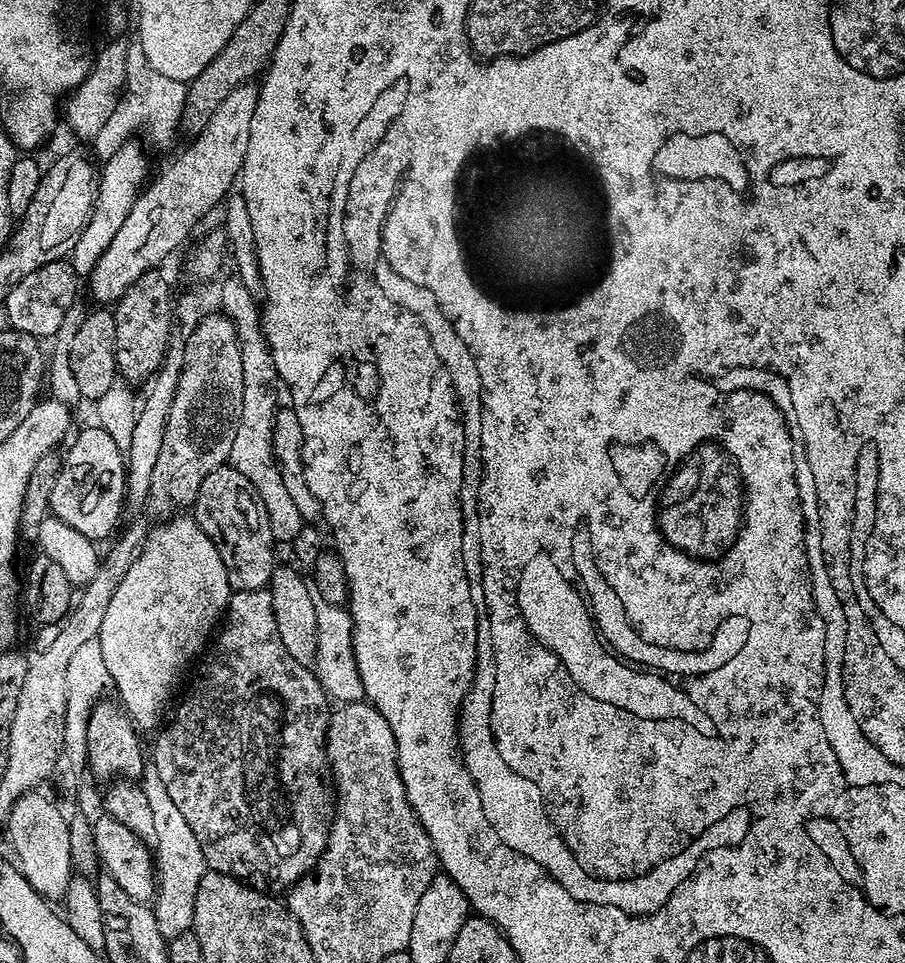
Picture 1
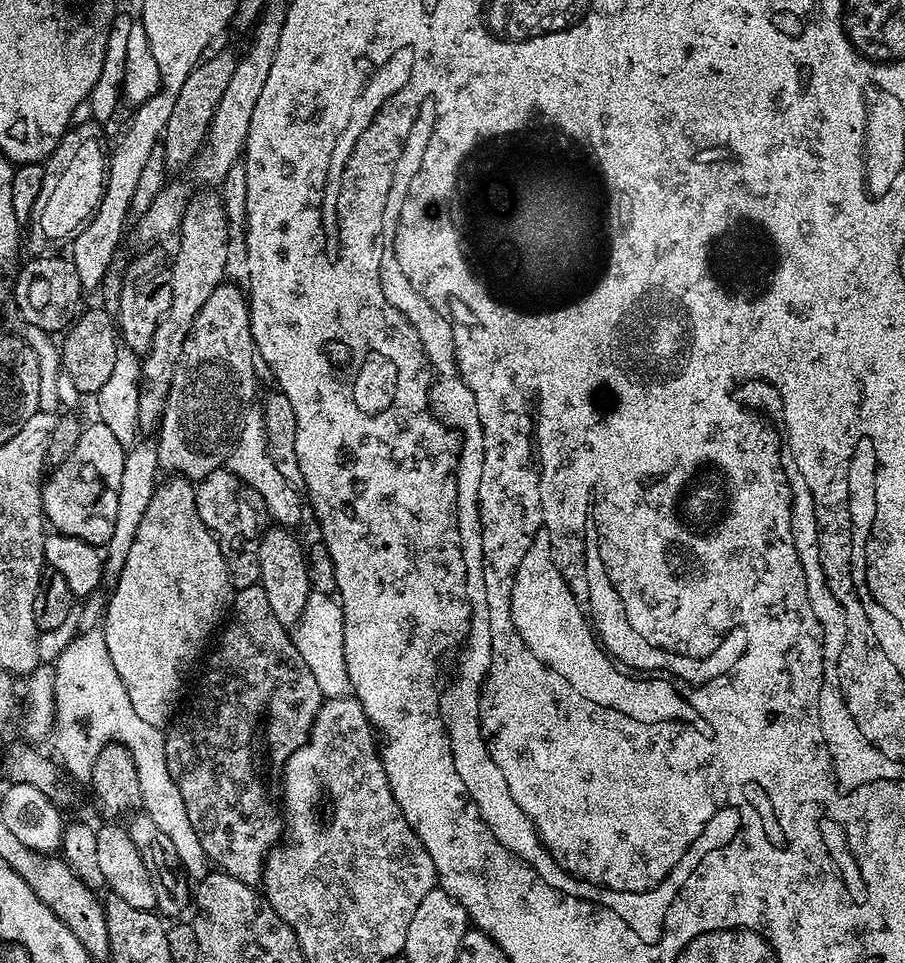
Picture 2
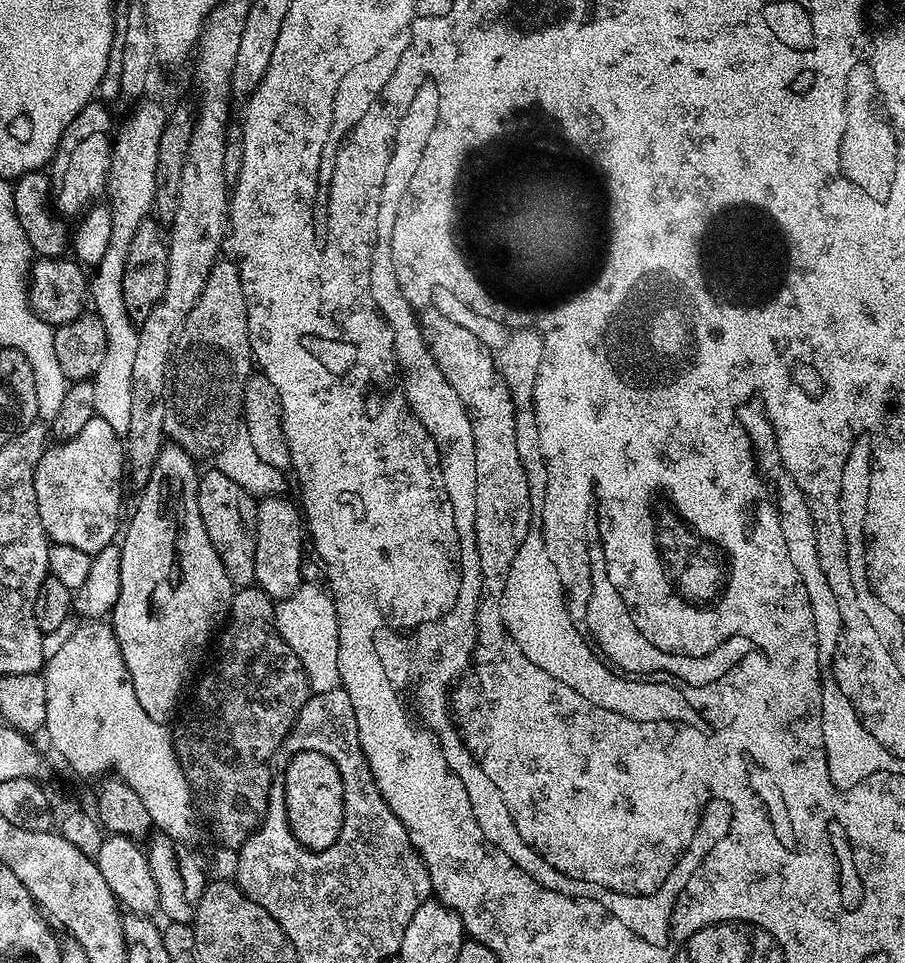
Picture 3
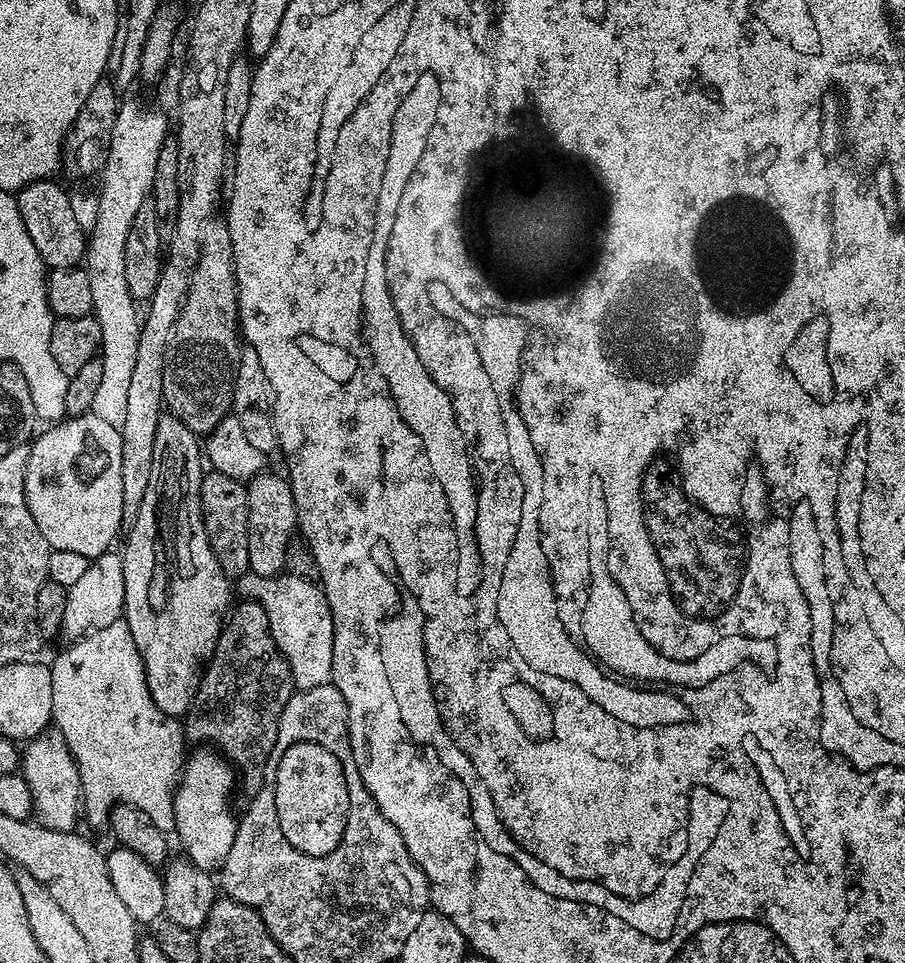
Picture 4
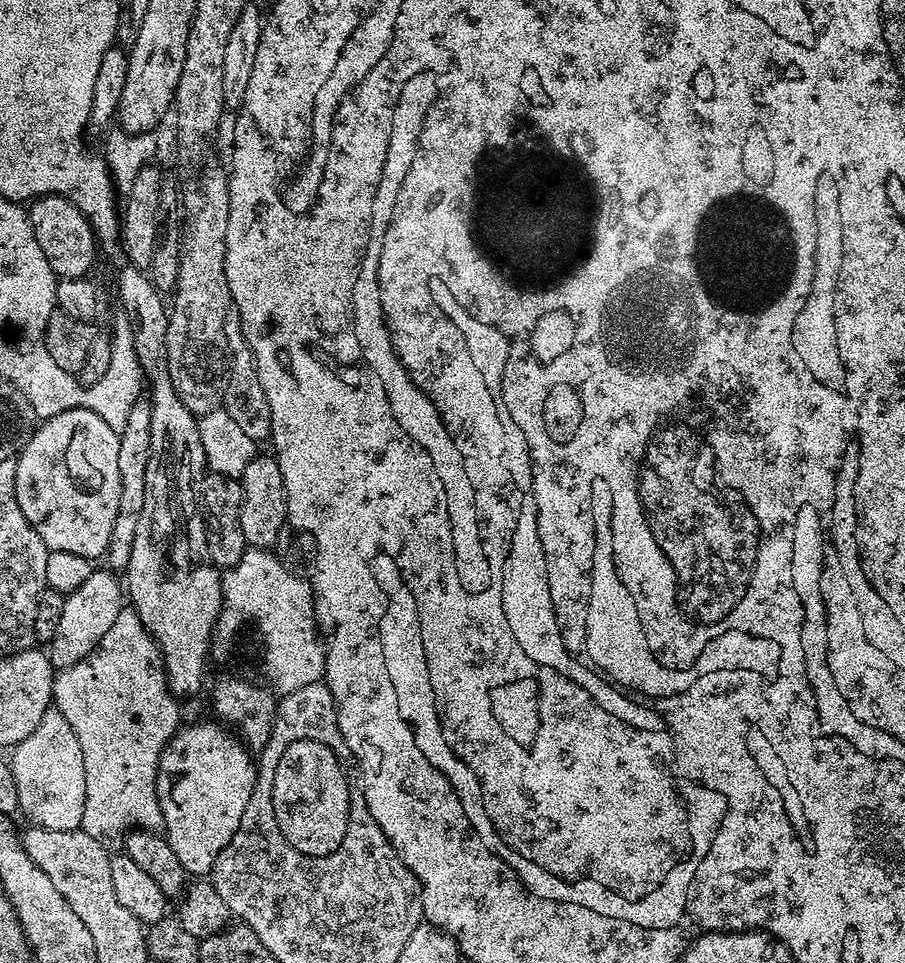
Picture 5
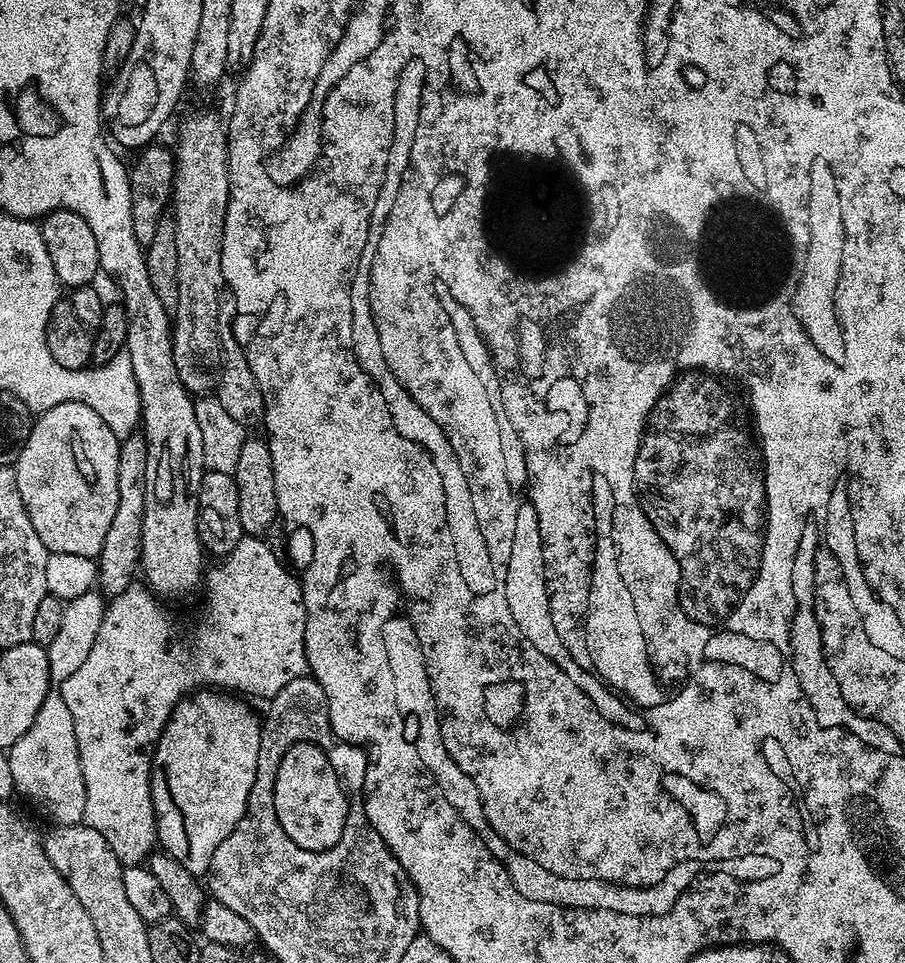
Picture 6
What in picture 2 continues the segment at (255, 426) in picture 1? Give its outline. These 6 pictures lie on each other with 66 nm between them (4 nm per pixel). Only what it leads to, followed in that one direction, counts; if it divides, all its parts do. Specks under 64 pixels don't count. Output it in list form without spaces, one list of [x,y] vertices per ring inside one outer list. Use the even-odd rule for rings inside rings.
[[[249,411],[243,417],[242,423],[239,425],[226,467],[229,472],[234,473],[238,478],[242,478],[242,482],[246,482],[246,486],[250,486],[250,490],[254,490],[258,494],[258,498],[262,498],[265,513],[271,519],[273,516],[276,519],[273,521],[277,525],[289,530],[295,529],[297,527],[295,524],[303,518],[304,512],[306,516],[305,501],[302,499],[301,493],[296,492],[294,486],[290,486],[286,482],[286,478],[282,478],[281,472],[270,459],[266,434],[264,433],[263,415],[259,411],[251,412]]]

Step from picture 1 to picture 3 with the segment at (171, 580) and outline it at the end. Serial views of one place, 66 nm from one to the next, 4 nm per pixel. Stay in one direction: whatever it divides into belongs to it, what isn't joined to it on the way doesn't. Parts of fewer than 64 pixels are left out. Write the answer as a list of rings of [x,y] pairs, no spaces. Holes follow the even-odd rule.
[[[171,442],[165,443],[158,454],[150,478],[142,485],[141,492],[144,493],[136,504],[136,513],[122,532],[124,542],[119,545],[121,589],[117,604],[110,613],[110,623],[118,638],[134,692],[138,694],[138,702],[154,722],[163,724],[177,719],[181,711],[179,696],[192,676],[192,667],[200,651],[207,646],[212,635],[212,639],[217,635],[232,611],[232,583],[222,566],[222,558],[218,558],[218,550],[214,550],[210,542],[210,534],[206,534],[206,526],[202,526],[202,514],[198,514],[201,473],[196,472],[196,464],[190,453]]]

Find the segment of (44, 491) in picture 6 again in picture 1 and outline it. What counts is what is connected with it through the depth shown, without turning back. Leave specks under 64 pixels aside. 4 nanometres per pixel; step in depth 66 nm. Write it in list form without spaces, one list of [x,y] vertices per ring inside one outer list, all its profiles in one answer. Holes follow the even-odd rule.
[[[107,427],[88,428],[76,436],[68,456],[63,457],[64,469],[52,487],[51,515],[68,523],[86,538],[101,542],[116,528],[125,503],[125,453],[114,446]]]

